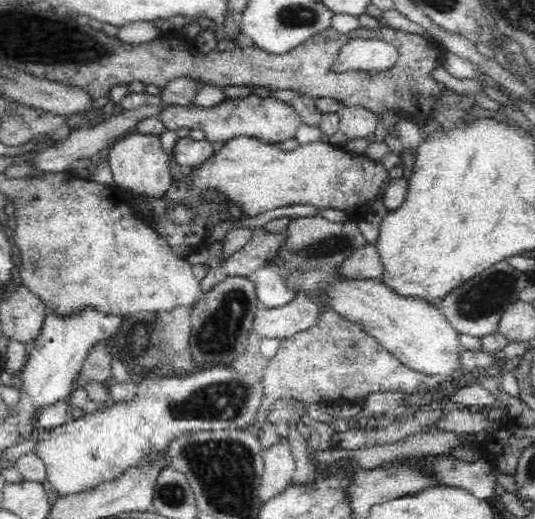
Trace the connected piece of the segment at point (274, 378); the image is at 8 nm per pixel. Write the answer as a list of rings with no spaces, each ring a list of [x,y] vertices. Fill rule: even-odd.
[[[334,311],[322,313],[315,325],[283,339],[263,372],[264,396],[256,420],[264,420],[266,410],[278,399],[294,399],[307,404],[361,401],[376,392],[416,392],[447,381],[444,377],[426,376],[405,367],[374,337]]]

